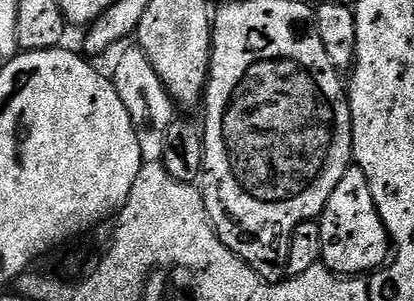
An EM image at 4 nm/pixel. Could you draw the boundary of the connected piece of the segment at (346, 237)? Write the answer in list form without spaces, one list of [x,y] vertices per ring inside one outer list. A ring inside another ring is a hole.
[[[351,164],[350,169],[344,171],[340,183],[336,183],[336,191],[332,191],[328,203],[324,203],[324,211],[317,223],[322,244],[321,264],[332,272],[357,277],[373,274],[387,264],[392,253],[390,237],[376,211],[372,187],[368,187],[368,179],[364,179],[364,171],[360,171],[358,165]]]

